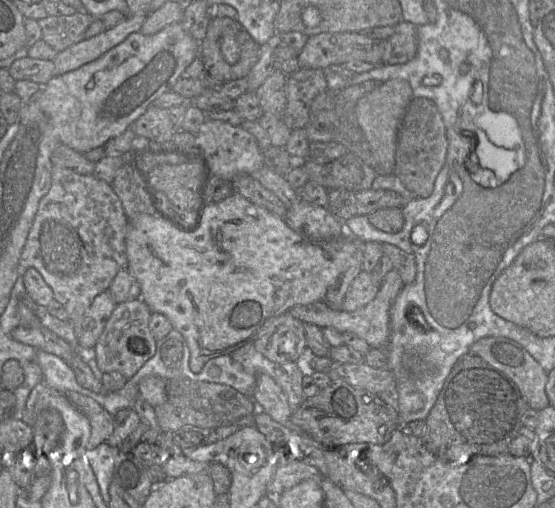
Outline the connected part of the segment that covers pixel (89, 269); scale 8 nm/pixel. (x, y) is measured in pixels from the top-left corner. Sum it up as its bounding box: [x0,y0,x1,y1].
[21,166,128,321]

